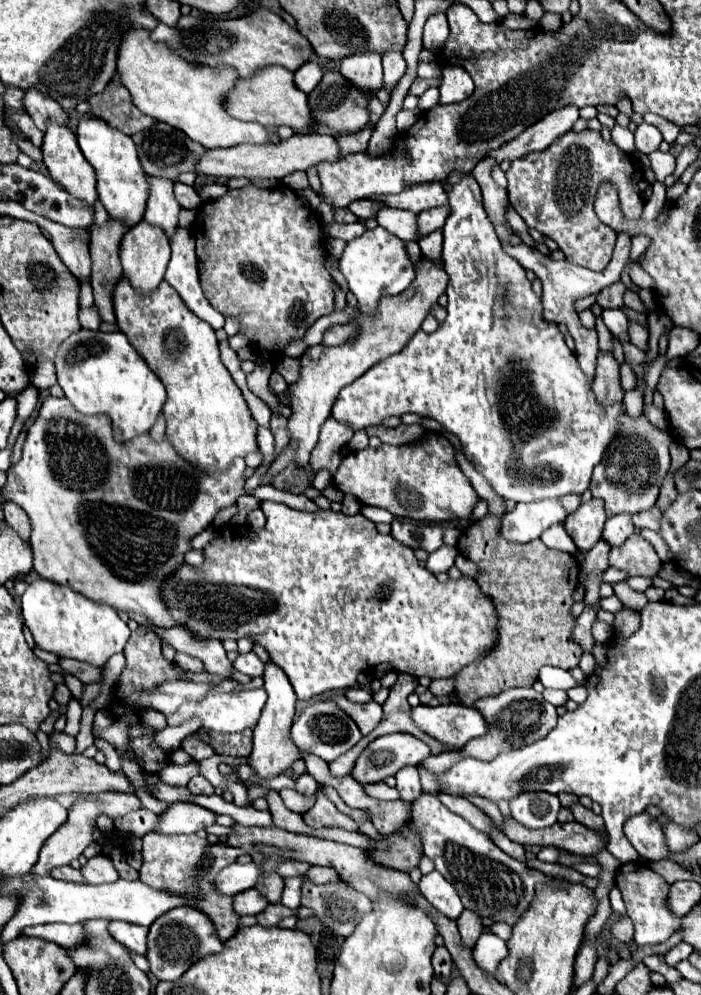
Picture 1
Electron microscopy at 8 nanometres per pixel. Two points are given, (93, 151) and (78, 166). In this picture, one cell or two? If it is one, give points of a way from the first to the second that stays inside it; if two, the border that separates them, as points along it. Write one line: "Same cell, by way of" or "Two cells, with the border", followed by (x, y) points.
Two cells, with the border (76, 134), (83, 156), (95, 169), (98, 199)

